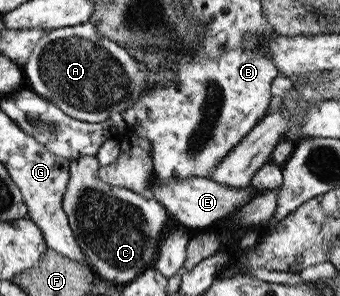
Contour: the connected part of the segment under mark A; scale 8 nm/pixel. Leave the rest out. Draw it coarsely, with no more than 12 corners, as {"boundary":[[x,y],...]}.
{"boundary":[[89,21],[49,30],[22,66],[28,88],[78,121],[122,115],[149,69]]}

